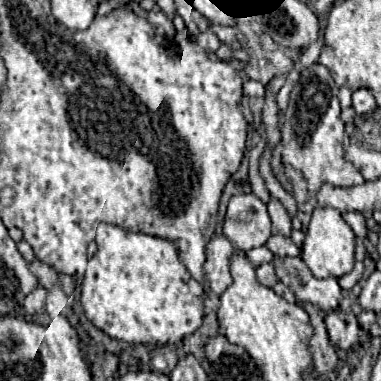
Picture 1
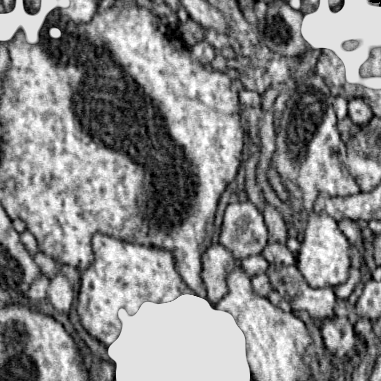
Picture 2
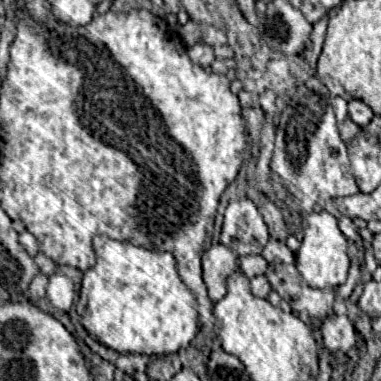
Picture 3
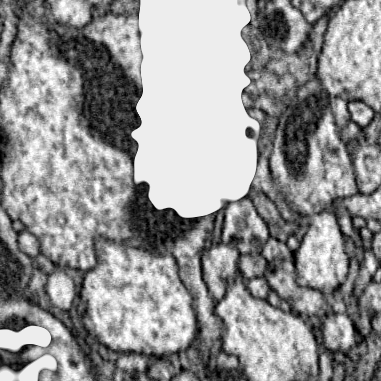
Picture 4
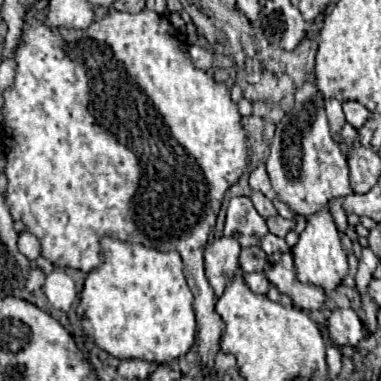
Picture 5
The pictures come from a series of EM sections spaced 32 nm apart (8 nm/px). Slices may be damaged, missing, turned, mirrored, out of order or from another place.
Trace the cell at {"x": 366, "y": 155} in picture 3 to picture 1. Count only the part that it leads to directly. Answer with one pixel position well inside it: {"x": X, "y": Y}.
{"x": 373, "y": 165}

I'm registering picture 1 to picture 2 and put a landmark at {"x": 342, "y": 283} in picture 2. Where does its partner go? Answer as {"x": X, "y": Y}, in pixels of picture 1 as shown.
{"x": 346, "y": 274}

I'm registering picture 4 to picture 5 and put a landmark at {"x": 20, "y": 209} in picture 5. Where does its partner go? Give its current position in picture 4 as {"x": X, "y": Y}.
{"x": 18, "y": 210}

